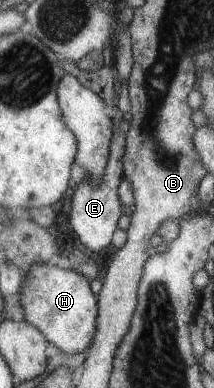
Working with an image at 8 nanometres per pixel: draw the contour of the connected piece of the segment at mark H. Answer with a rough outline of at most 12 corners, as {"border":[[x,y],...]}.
{"border":[[31,264],[16,303],[65,354],[89,348],[97,304],[72,269]]}

